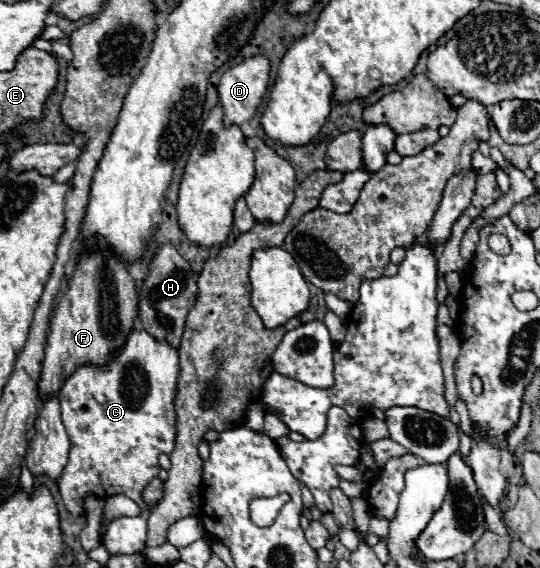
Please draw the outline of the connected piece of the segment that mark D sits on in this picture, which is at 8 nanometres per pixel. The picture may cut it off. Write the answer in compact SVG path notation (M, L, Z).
M253 56L229 68L219 80L219 104L223 108L223 124L243 124L255 114L263 92L269 84L269 60Z

